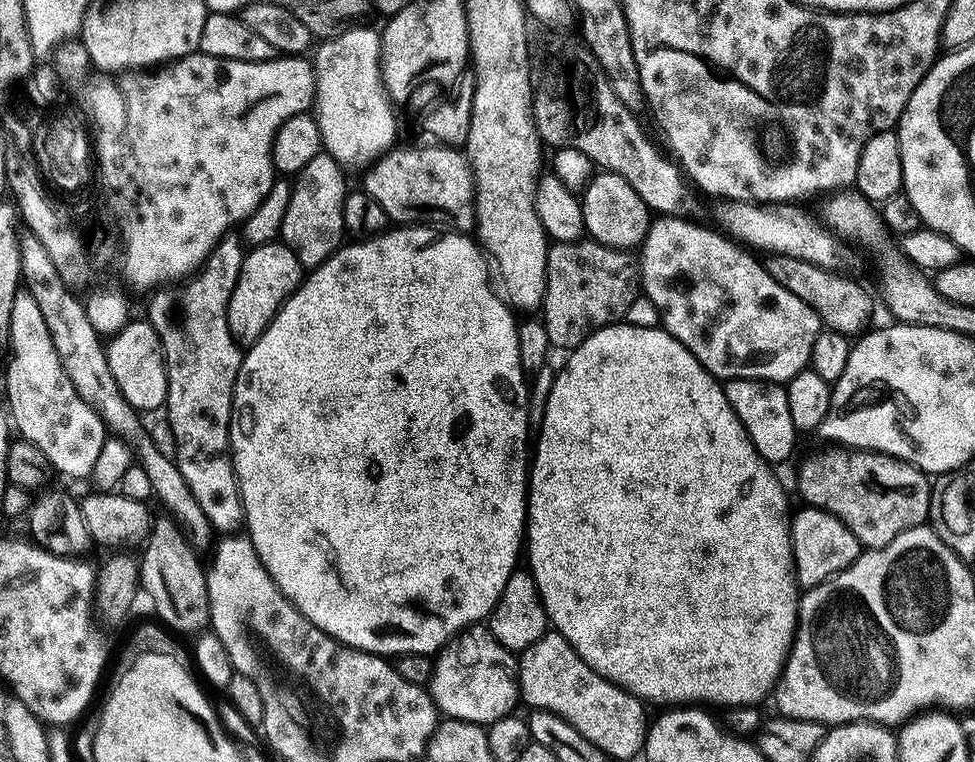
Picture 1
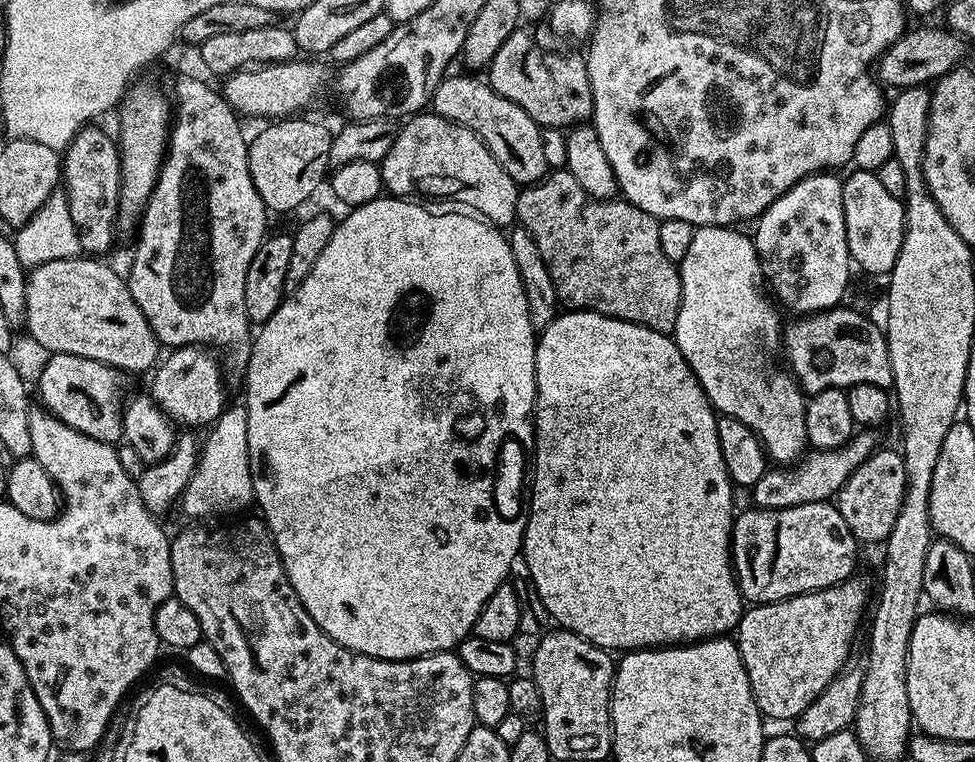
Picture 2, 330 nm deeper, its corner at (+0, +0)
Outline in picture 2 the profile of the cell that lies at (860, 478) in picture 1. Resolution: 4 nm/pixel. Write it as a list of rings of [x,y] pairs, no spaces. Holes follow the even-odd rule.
[[[881,447],[867,456],[850,474],[840,491],[834,497],[836,509],[846,518],[846,526],[856,535],[857,541],[879,545],[887,540],[890,530],[894,530],[894,521],[898,519],[898,510],[902,510],[902,498],[906,494],[906,466],[899,451]]]

